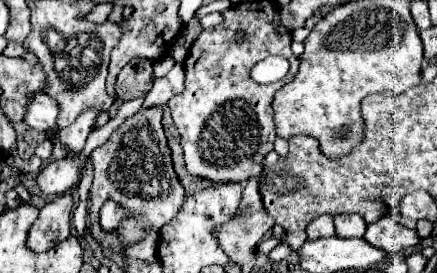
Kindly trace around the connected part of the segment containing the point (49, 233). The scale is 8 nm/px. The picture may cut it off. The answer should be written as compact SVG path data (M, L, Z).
M76 182L76 188L70 188L64 196L56 196L40 210L40 216L28 236L30 250L46 252L70 236L70 216L74 208L74 190L78 190L78 184L80 182Z

